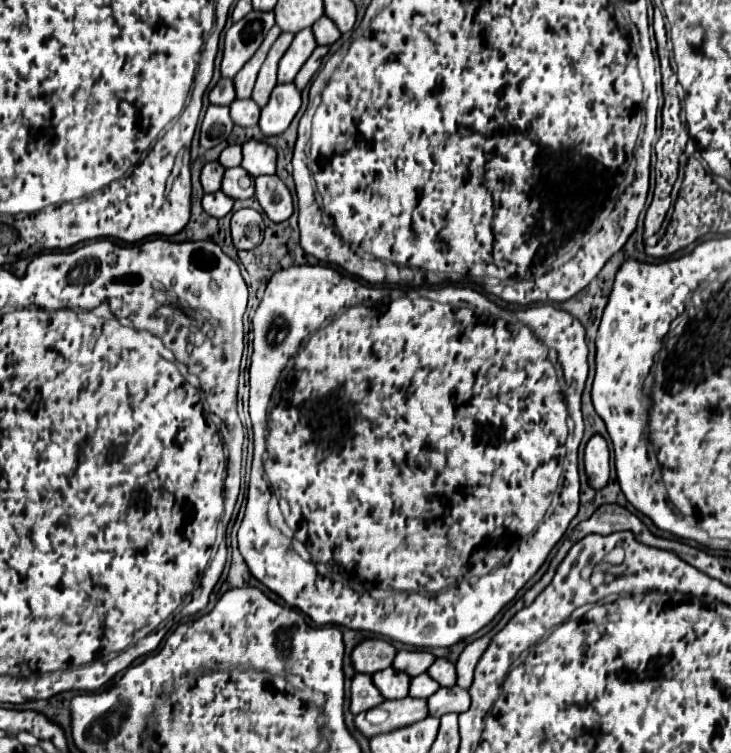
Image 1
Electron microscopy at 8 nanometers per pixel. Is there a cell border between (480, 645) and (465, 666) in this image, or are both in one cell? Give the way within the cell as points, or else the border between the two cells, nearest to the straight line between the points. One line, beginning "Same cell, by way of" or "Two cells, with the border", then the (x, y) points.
Same cell, by way of (469, 655)

